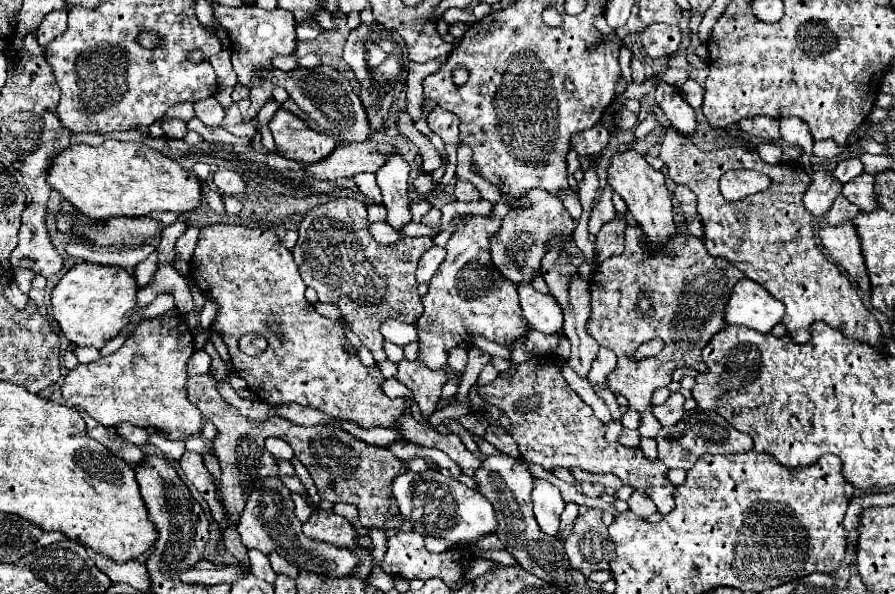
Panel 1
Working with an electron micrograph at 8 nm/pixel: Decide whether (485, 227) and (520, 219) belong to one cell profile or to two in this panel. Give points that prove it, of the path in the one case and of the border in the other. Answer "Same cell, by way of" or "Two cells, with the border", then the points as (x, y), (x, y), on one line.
Two cells, with the border (493, 266), (490, 254), (491, 239), (499, 231), (502, 220), (512, 210), (527, 209), (529, 207), (529, 200), (525, 197)

